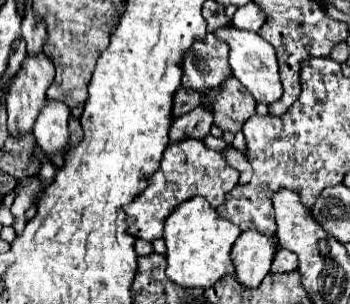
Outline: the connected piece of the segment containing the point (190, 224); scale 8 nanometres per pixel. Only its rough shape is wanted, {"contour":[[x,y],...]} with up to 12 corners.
{"contour":[[204,197],[164,221],[166,275],[210,287],[234,273],[240,229]]}

